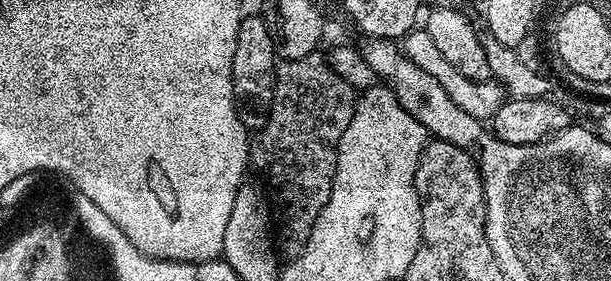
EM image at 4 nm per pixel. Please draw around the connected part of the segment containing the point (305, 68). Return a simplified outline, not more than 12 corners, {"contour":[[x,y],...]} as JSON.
{"contour":[[316,53],[276,66],[250,166],[303,252],[357,92]]}

